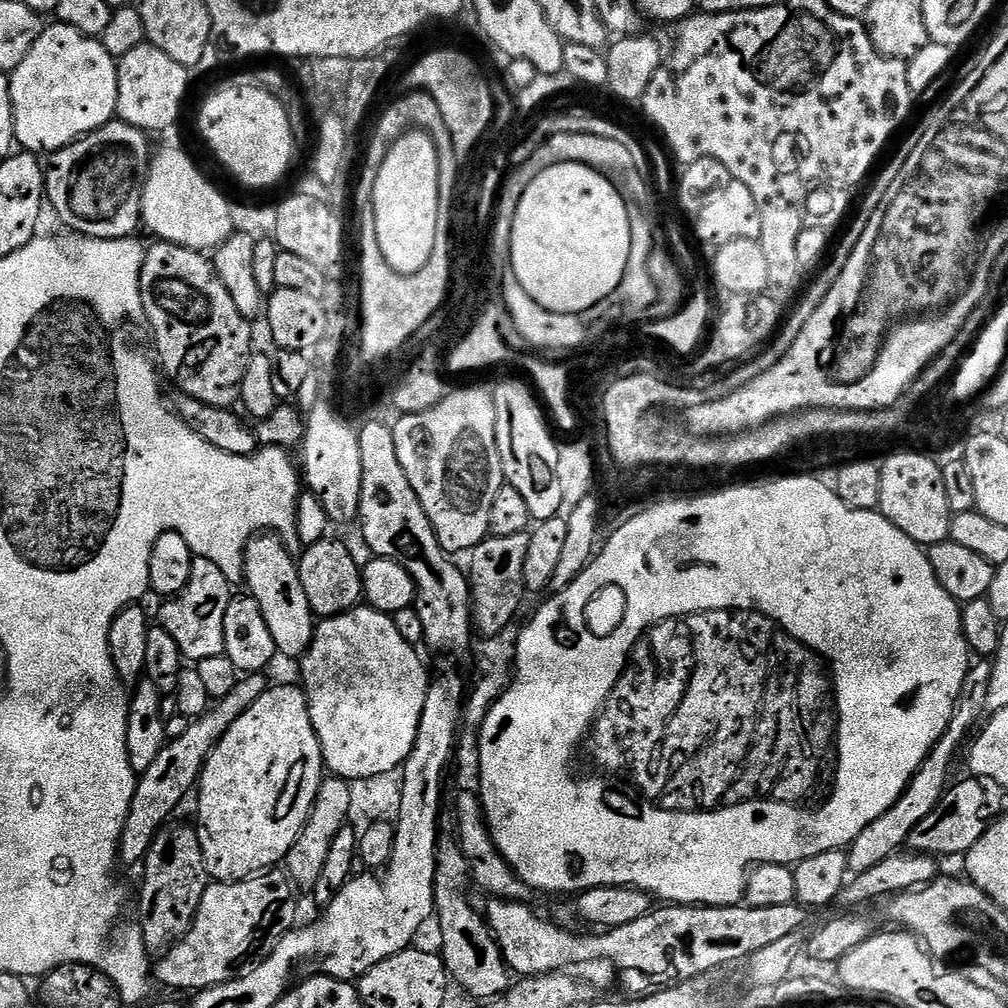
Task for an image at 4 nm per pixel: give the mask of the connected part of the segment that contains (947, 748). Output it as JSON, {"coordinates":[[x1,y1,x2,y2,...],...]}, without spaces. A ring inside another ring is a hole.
{"coordinates":[[988,662,976,663,968,669,968,677,954,714,950,718,950,726,946,726,942,738,938,738,938,742,932,747,912,781,908,783,908,789,901,794,898,802,894,802,894,806,890,806,890,810,886,810,886,814,882,814,882,818,874,818,874,822,870,822,870,826,866,826,866,830,862,830,862,834,858,834,858,838,854,838,854,842,847,849,849,873,865,872,870,870,870,866,878,866,882,858,895,856,908,844,914,826,918,826,918,822,922,822,926,814,936,809,938,802,948,791,953,779,952,763,956,760,956,751,963,746,968,735,967,740,973,735,972,727,981,723,980,715,984,716,988,707,988,683,992,678,993,665]]}

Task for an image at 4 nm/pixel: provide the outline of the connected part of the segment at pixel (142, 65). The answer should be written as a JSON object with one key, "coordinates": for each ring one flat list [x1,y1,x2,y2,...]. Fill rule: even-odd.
{"coordinates":[[145,43,138,46,138,50,130,50,130,54,119,57,118,67,118,102,116,103,116,116,121,121,135,128,140,128,145,134,164,132,176,124,180,116,180,107,184,104,184,95,188,92,189,69,182,67,170,54,158,50,154,45]]}

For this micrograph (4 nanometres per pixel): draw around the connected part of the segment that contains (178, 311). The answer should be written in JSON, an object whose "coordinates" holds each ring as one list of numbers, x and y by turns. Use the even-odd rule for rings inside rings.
{"coordinates":[[156,242,153,243,153,248,149,247,144,254,144,265,142,266,142,270,140,271,140,293,142,294,142,302,144,303,144,310,143,310,143,317,148,318,148,324,152,327,152,332,156,335,156,352,160,355,159,363,162,365,164,363,163,371,166,373,168,371,168,376,172,380,176,380,176,384,180,387,179,391,183,393,185,396,193,396,194,398,198,398,202,402,206,402,210,406,214,406,215,408,232,408,233,405,237,403,240,399,240,383,242,382,242,378,246,374,246,366,248,365,249,360,252,359,254,355,254,349,252,349,252,328,250,325,249,317,243,316,242,314,238,314,238,306,234,306,234,298,230,298,230,294,226,290,226,286,222,286,222,282,218,278,218,274,216,273,216,266,215,263,205,253,203,252,196,252,193,248,183,248,182,246,178,246,177,244,165,244,163,242]]}

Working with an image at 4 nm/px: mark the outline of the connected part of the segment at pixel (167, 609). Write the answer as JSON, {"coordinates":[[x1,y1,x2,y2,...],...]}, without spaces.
{"coordinates":[[193,555,192,565,190,566,190,580,186,582,186,586,177,596,167,597,161,603,164,605,160,608,160,620,158,620,159,627,164,628,166,634,170,634,170,638,174,638,174,642,178,642,178,650,185,661,195,662,202,658,224,655,226,606,230,606,233,595,234,585,226,578,226,574,222,574,222,570,218,570,218,566,214,562,210,562,210,558]]}

